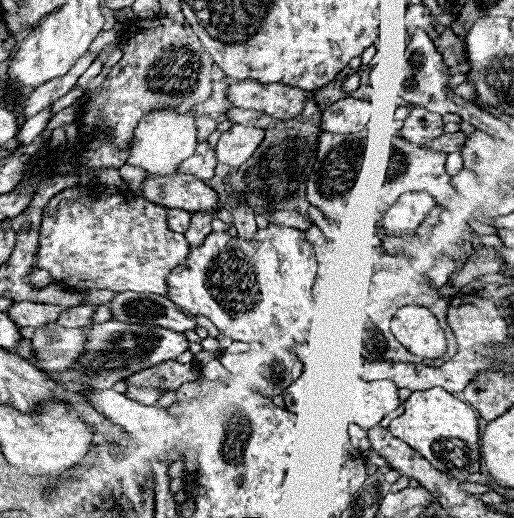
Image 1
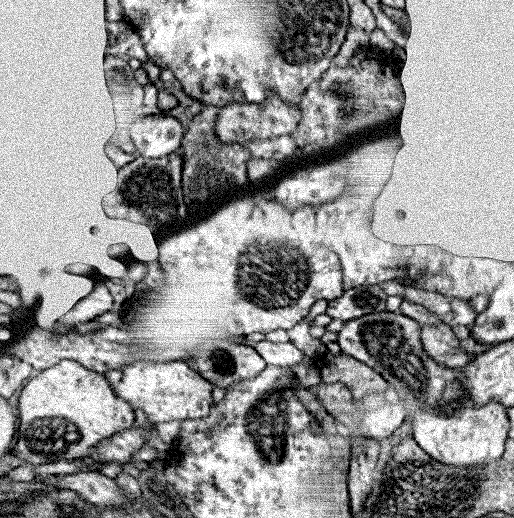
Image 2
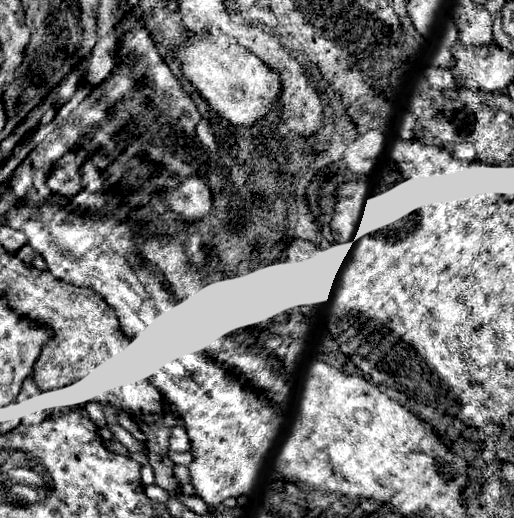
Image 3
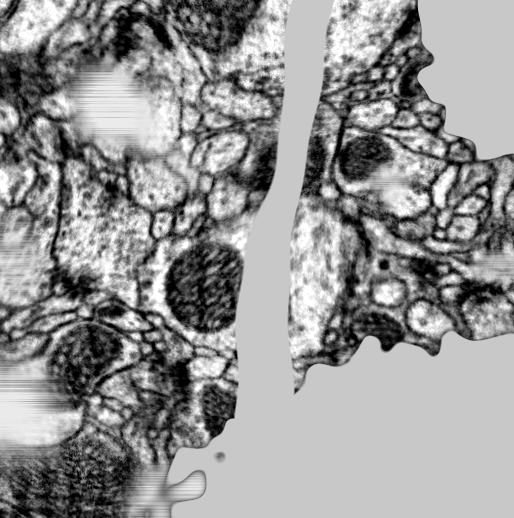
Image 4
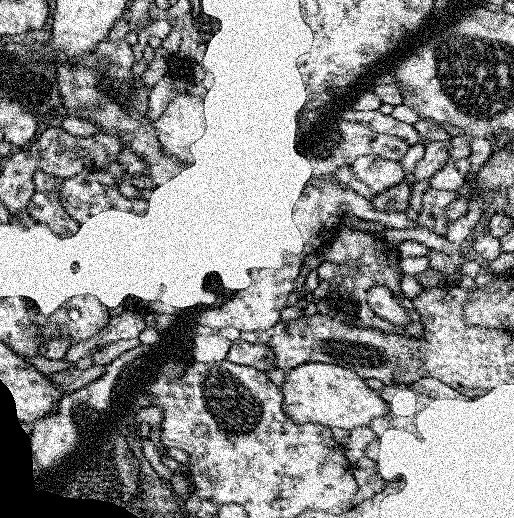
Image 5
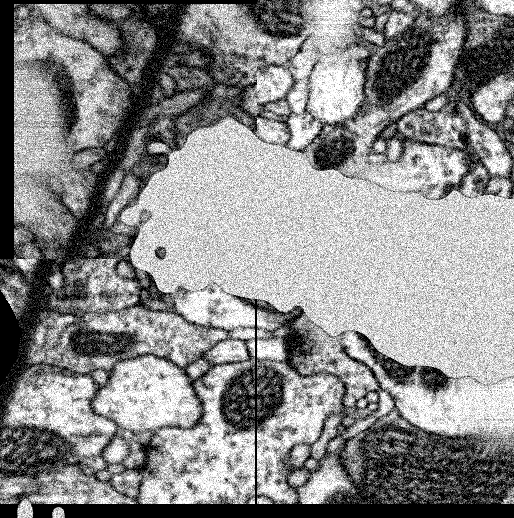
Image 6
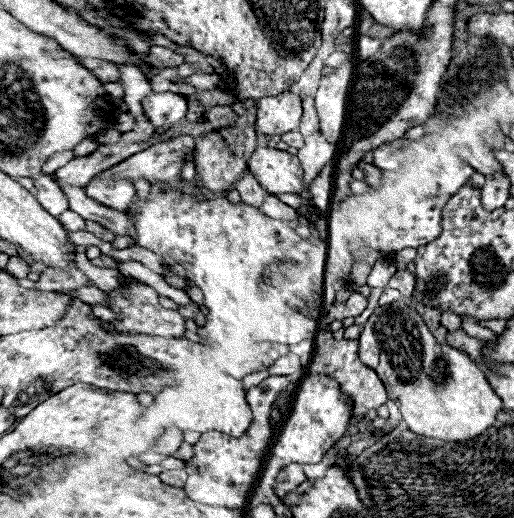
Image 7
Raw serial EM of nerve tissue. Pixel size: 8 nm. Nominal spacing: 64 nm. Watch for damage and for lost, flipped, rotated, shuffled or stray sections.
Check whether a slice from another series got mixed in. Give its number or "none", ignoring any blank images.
3

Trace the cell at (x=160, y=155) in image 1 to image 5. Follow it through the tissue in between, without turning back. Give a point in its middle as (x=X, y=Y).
(x=188, y=131)

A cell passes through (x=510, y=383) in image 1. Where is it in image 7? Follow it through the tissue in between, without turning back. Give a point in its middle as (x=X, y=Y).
(x=2, y=423)

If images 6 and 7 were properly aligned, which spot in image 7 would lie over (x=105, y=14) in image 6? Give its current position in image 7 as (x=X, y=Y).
(x=69, y=10)

